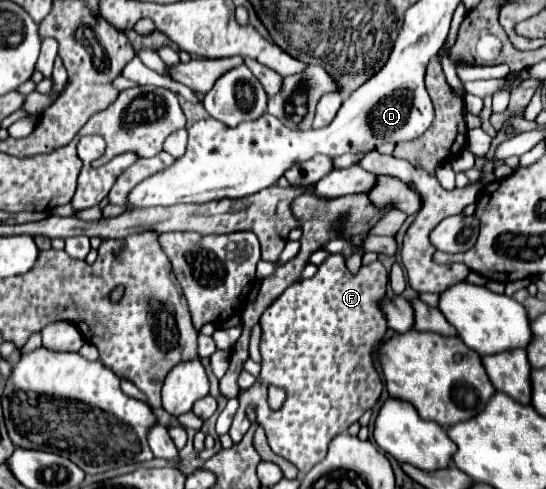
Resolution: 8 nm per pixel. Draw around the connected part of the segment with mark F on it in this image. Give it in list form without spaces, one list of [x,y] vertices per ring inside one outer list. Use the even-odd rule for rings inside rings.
[[[341,253],[329,255],[311,279],[297,281],[287,287],[259,319],[261,325],[261,371],[255,383],[249,389],[241,389],[239,409],[235,413],[231,425],[231,439],[239,443],[249,429],[249,419],[245,417],[247,405],[257,407],[257,425],[265,429],[269,447],[273,453],[291,461],[299,473],[311,471],[327,455],[327,445],[339,433],[345,433],[367,409],[371,409],[381,395],[381,377],[373,367],[373,349],[385,337],[385,315],[377,309],[379,301],[385,297],[387,287],[387,271],[381,263],[361,265],[361,269],[353,275],[345,267],[345,257]],[[281,385],[287,391],[287,401],[281,411],[271,411],[267,405],[267,387]]]

